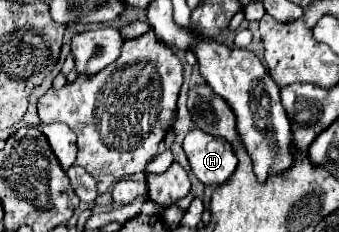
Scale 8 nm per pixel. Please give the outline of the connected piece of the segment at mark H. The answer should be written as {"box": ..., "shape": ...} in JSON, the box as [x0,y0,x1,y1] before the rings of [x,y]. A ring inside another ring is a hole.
{"box":[182,128,238,186],"shape":[[[194,128],[186,134],[182,148],[188,156],[192,174],[206,186],[224,184],[236,170],[238,158],[224,138]]]}

